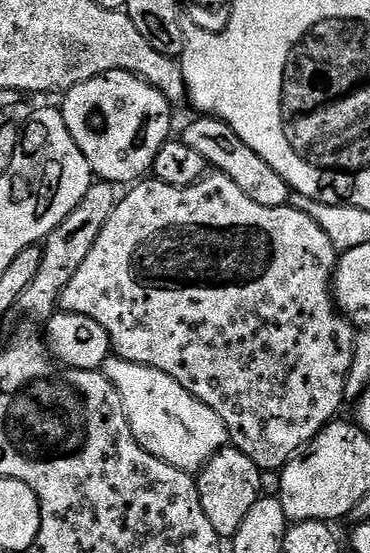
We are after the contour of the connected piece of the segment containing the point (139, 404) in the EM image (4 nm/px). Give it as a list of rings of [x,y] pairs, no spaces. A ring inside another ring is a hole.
[[[114,354],[108,356],[101,369],[103,376],[121,394],[125,414],[137,442],[158,460],[183,472],[198,473],[207,459],[228,447],[225,422],[205,402],[193,398],[181,382],[169,378],[156,368],[125,362]]]

